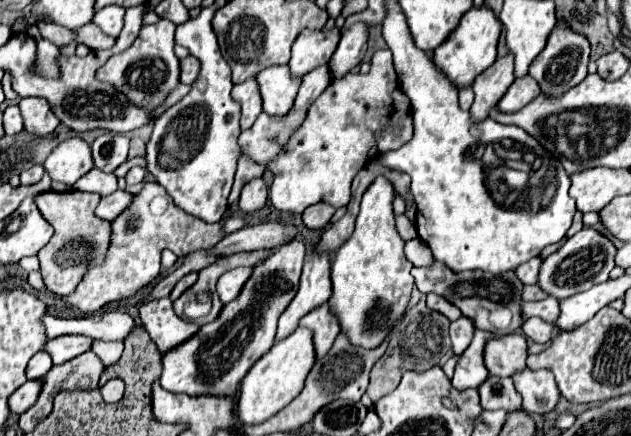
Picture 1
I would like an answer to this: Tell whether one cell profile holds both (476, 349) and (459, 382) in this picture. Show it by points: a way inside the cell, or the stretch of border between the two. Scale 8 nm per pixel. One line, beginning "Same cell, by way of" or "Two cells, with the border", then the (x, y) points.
Same cell, by way of (469, 379)

